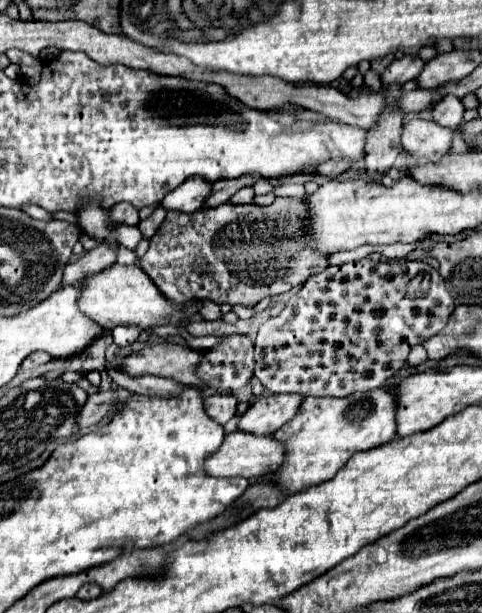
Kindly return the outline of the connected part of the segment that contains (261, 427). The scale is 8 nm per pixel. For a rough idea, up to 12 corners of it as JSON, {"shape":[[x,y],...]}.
{"shape":[[303,395],[261,397],[239,419],[249,433],[275,433]]}

